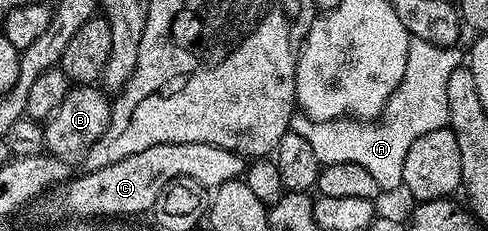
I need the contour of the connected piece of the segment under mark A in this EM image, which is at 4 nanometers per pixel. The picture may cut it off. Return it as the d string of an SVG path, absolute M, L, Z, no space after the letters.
M412 39L408 45L406 73L402 73L398 89L394 89L394 93L386 101L384 111L375 121L345 117L317 123L314 119L304 117L301 118L301 123L299 120L295 124L295 134L310 141L310 149L314 149L314 157L318 157L321 165L353 162L374 177L381 192L387 193L395 187L399 188L410 145L426 133L448 127L446 85L451 73L462 63L456 50L455 46L439 47L430 41Z

